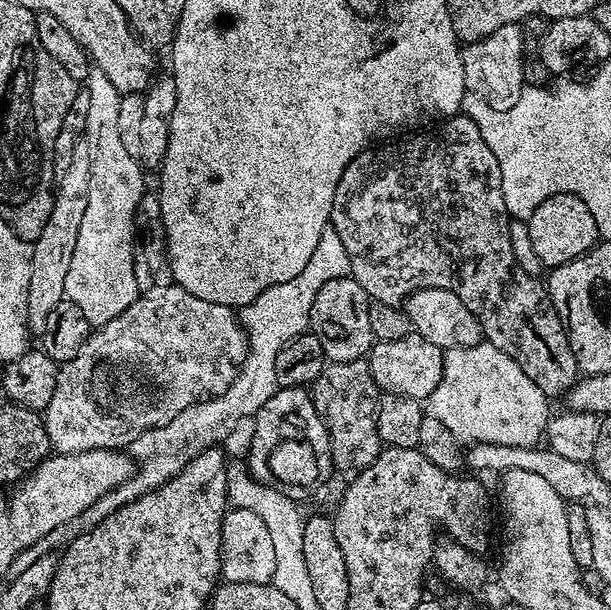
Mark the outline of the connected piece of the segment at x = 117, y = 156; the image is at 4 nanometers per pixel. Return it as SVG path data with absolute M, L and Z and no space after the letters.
M97 68L91 69L84 83L84 93L88 96L88 120L84 141L88 148L90 161L90 179L88 180L88 208L84 208L84 216L80 219L80 232L76 232L76 252L72 252L72 265L68 267L68 276L64 280L64 292L80 312L84 312L84 320L92 328L108 324L108 320L116 320L120 312L128 308L138 299L139 289L134 271L134 217L140 204L140 196L147 193L144 167L137 158L128 156L120 137L119 113L120 100L116 84L108 80L108 76Z

